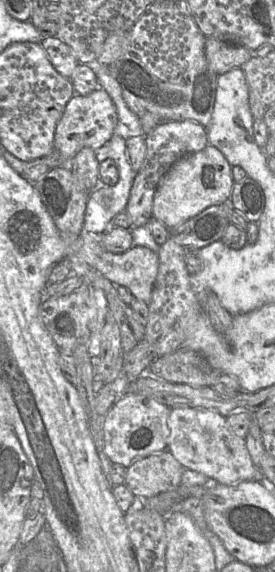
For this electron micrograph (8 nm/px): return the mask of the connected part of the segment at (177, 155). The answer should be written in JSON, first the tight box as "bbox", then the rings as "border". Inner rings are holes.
{"bbox":[125,120,208,229],"border":[[[191,120],[162,122],[146,134],[144,161],[134,178],[125,209],[131,218],[132,229],[148,224],[152,218],[156,188],[171,166],[184,156],[203,150],[208,144],[207,129]]]}

